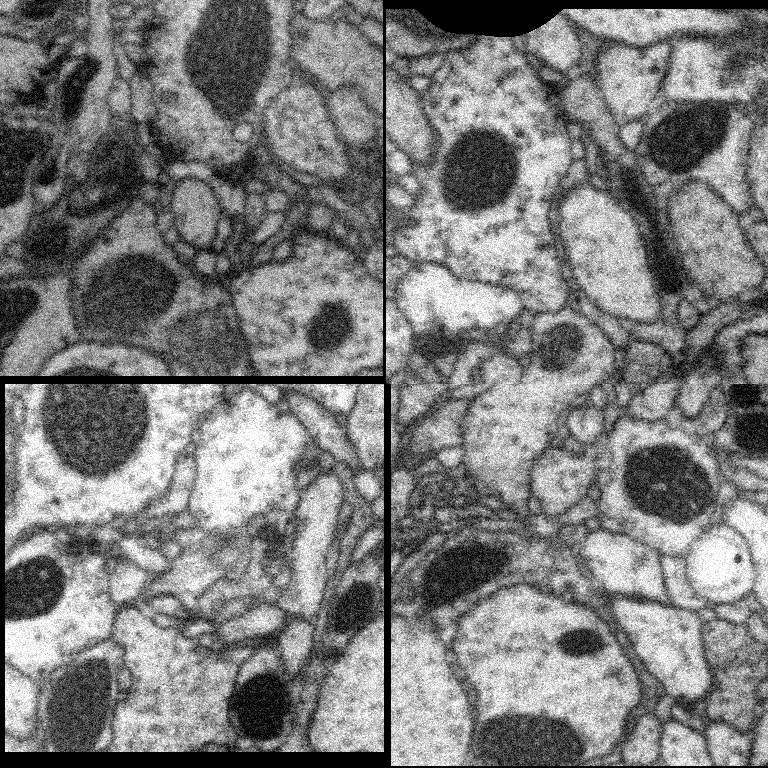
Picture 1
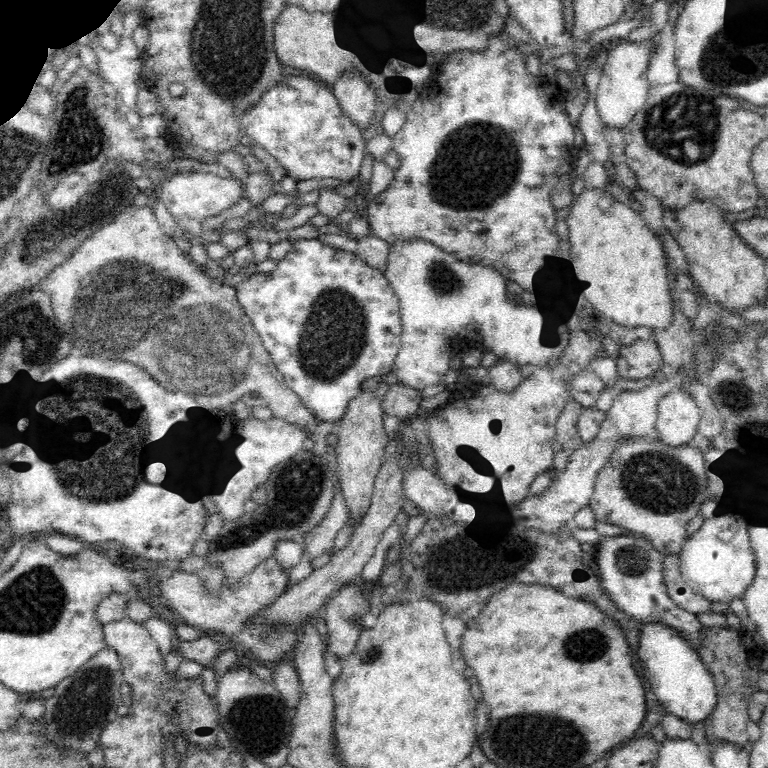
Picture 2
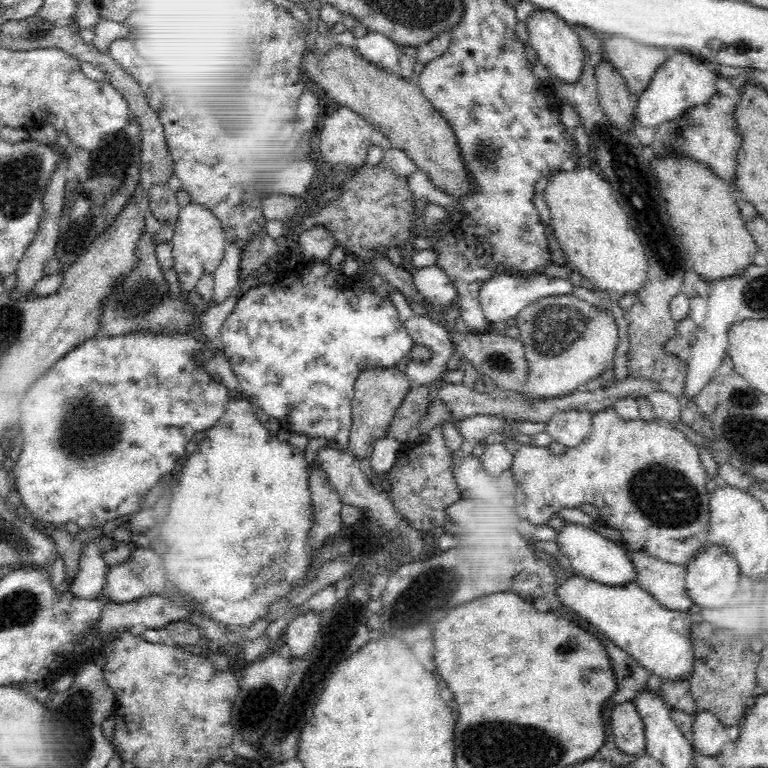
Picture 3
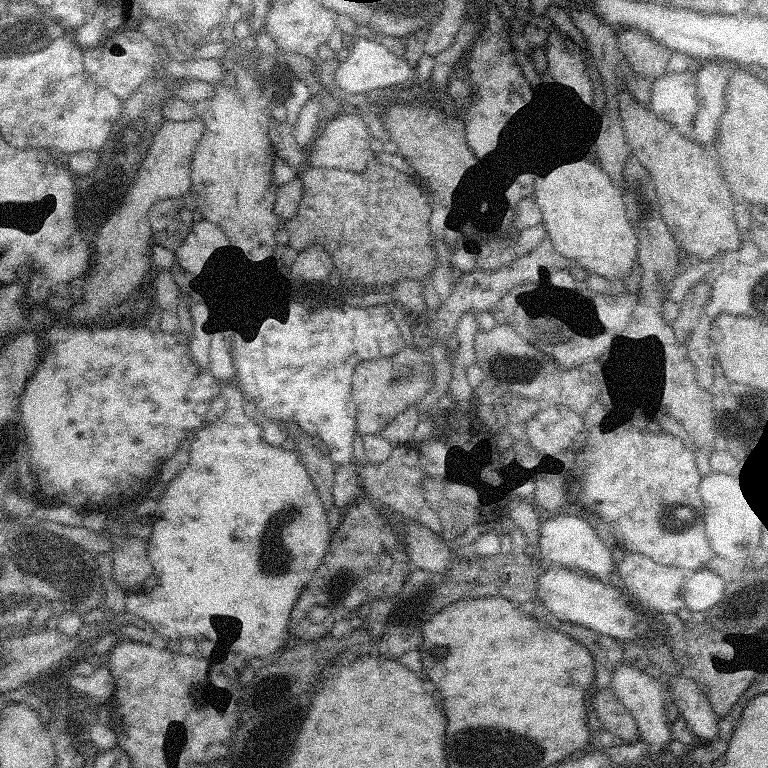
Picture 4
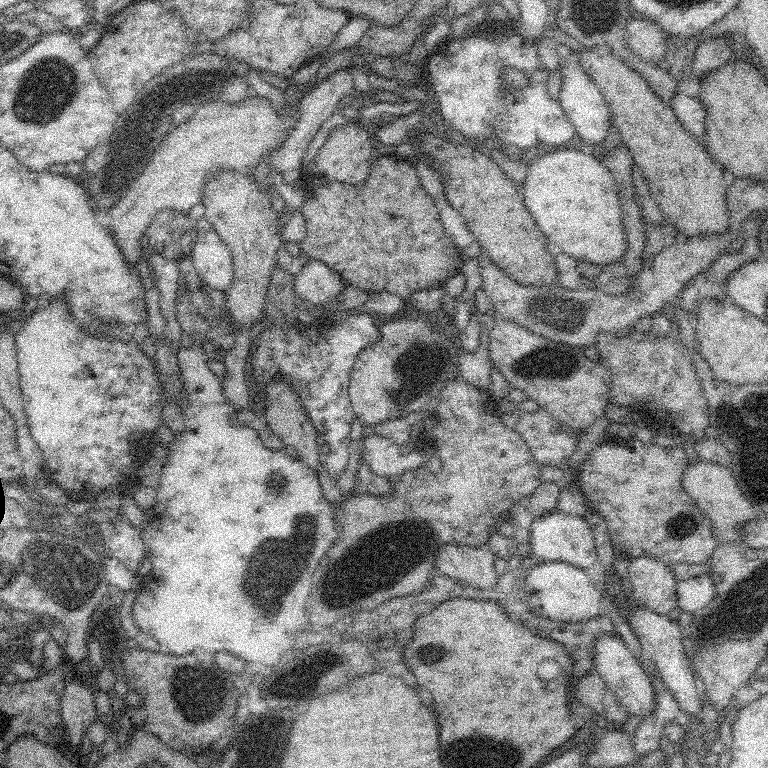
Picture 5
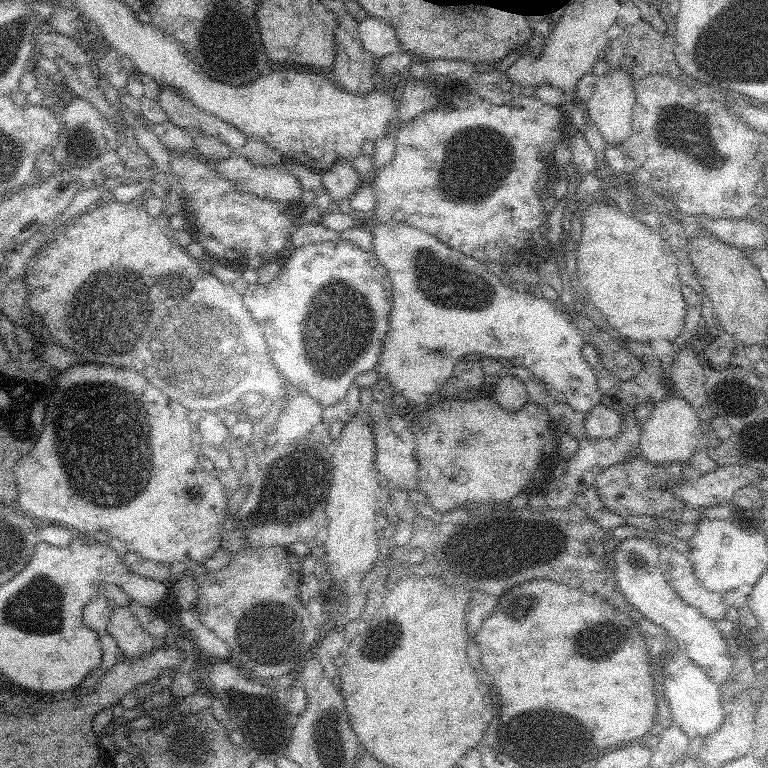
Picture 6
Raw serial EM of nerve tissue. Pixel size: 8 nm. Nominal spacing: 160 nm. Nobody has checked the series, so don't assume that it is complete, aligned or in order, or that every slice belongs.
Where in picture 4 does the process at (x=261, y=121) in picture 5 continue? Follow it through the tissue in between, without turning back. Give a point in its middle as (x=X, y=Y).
(x=121, y=253)

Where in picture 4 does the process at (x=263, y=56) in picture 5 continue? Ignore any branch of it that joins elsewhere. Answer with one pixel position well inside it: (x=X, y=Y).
(x=301, y=27)

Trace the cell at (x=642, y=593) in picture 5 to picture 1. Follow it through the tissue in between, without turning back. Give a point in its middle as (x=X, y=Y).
(x=681, y=593)

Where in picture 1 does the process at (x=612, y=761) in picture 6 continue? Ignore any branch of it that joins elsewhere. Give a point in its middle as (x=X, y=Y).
(x=643, y=747)

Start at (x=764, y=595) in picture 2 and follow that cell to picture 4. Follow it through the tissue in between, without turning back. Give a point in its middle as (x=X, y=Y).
(x=734, y=519)

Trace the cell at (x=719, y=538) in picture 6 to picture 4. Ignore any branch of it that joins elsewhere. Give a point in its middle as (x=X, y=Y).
(x=702, y=589)

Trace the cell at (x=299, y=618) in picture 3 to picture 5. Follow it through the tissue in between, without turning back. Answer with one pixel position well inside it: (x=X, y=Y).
(x=387, y=545)

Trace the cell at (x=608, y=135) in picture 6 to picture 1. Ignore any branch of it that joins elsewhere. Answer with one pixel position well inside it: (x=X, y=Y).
(x=630, y=78)

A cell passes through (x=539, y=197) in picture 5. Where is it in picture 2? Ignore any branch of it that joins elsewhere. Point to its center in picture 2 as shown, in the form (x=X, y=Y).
(x=621, y=268)

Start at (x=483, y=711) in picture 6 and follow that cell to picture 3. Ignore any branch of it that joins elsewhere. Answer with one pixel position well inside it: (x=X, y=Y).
(x=380, y=737)

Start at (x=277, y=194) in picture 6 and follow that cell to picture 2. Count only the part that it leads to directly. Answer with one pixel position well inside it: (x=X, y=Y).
(x=193, y=197)

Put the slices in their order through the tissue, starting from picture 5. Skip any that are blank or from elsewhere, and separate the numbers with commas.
5, 4, 3, 1, 2, 6

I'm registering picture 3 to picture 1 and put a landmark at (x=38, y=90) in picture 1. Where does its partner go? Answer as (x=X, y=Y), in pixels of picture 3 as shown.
(x=39, y=98)

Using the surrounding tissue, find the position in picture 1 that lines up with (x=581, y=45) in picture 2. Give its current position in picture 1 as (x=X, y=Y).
(x=582, y=53)

